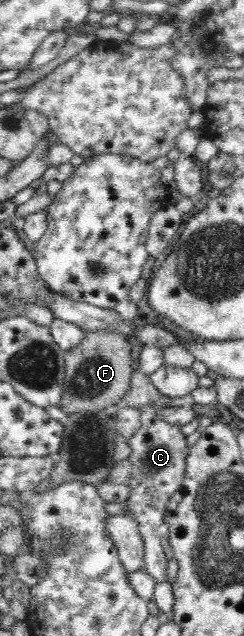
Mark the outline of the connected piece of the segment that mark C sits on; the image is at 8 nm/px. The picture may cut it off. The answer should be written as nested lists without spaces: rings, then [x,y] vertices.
[[[148,404],[141,410],[140,428],[126,439],[129,453],[125,460],[113,466],[108,472],[108,479],[112,483],[119,483],[130,487],[130,498],[125,501],[125,514],[136,521],[138,531],[144,543],[144,570],[156,582],[170,582],[166,575],[168,560],[162,549],[162,536],[165,535],[164,512],[172,494],[179,490],[184,479],[184,470],[187,470],[187,457],[189,454],[186,436],[180,431],[178,425],[168,424],[159,419],[159,404]]]

